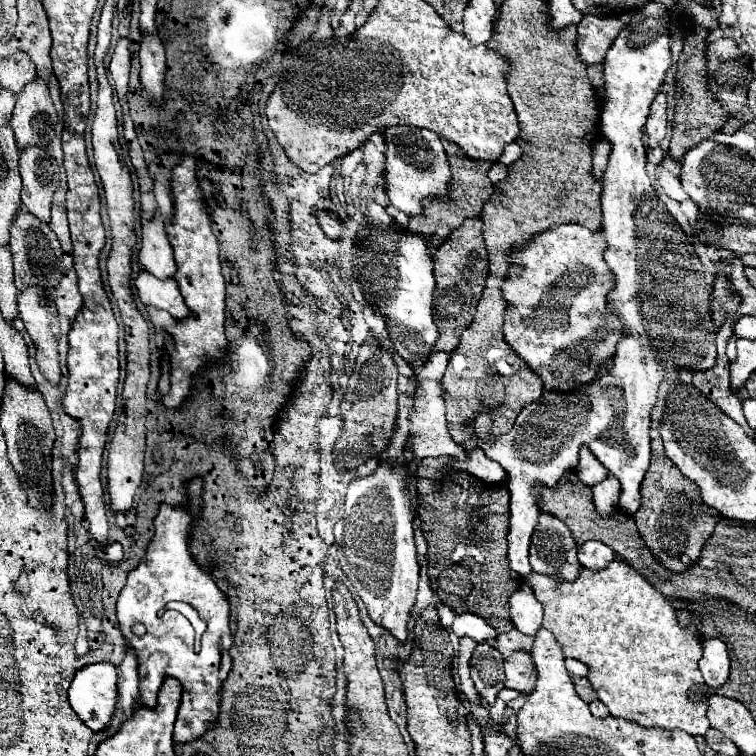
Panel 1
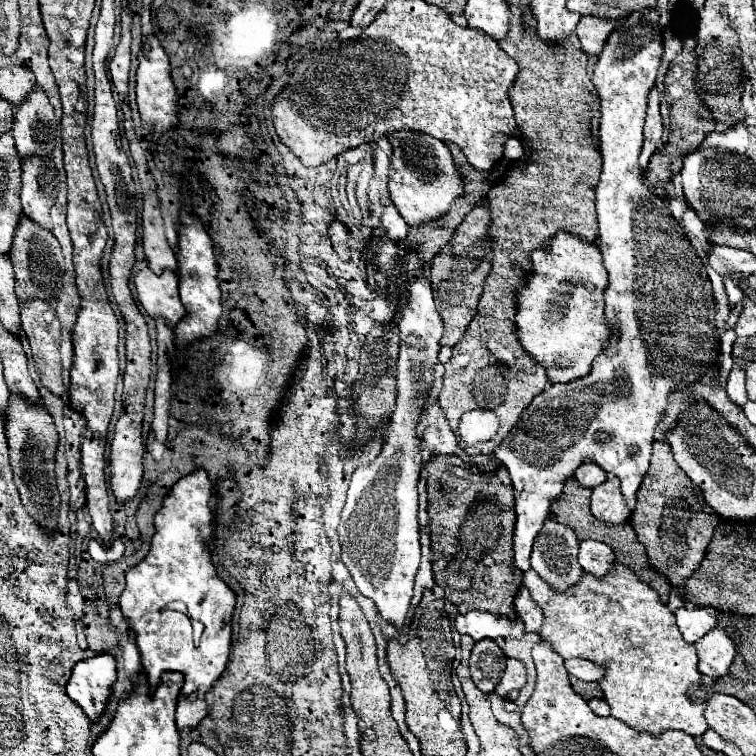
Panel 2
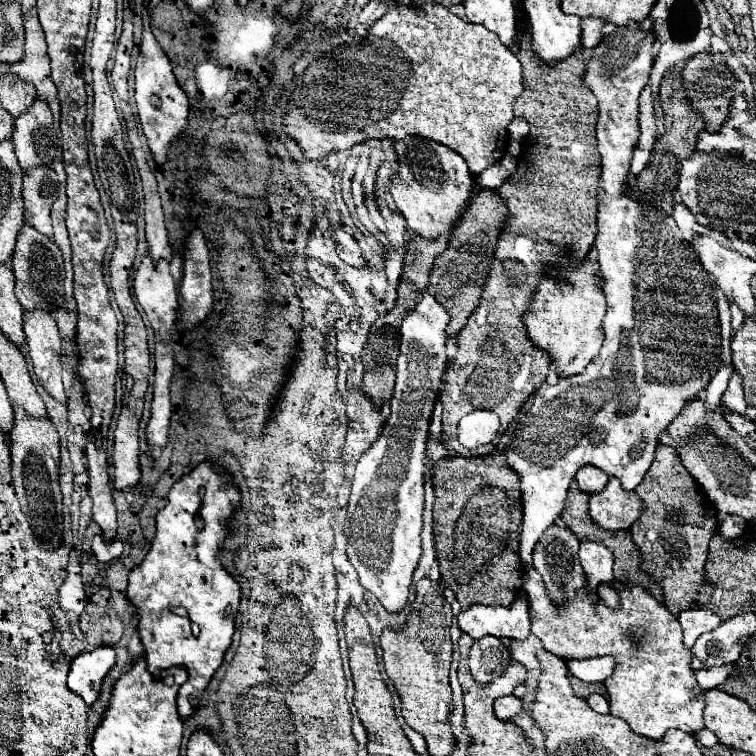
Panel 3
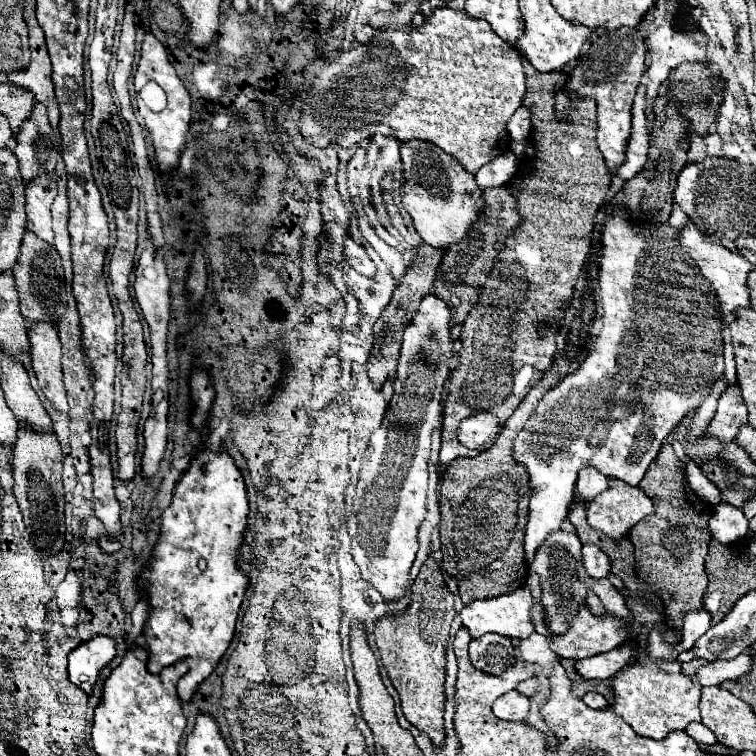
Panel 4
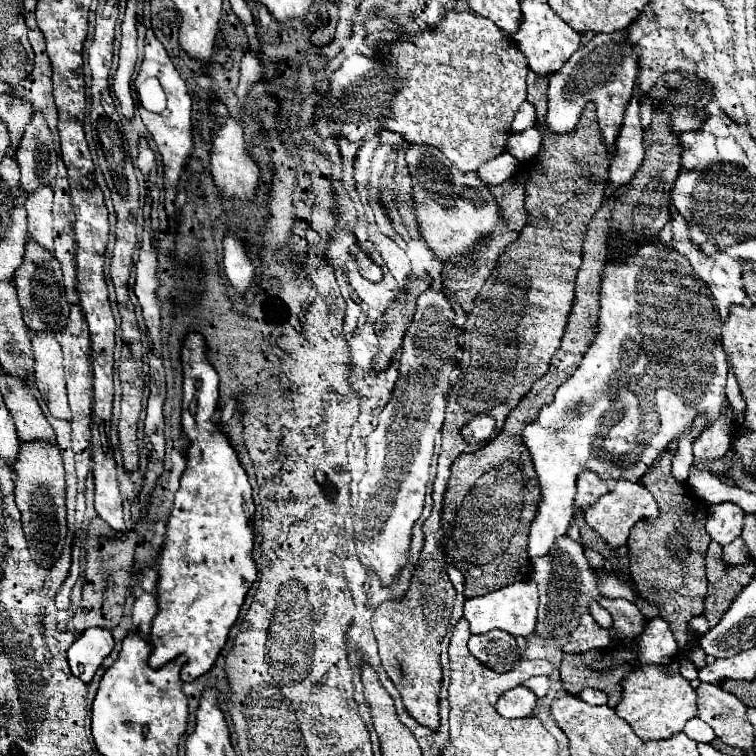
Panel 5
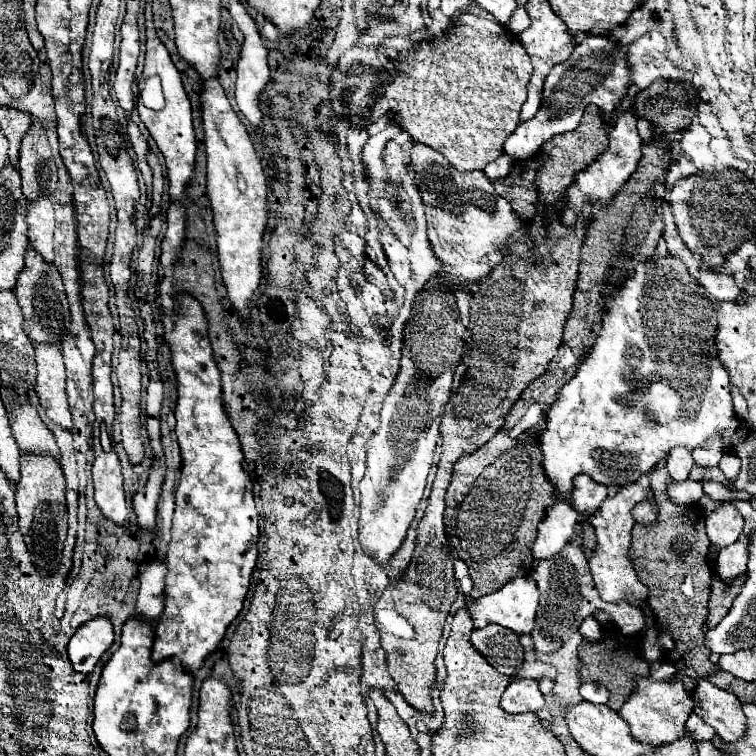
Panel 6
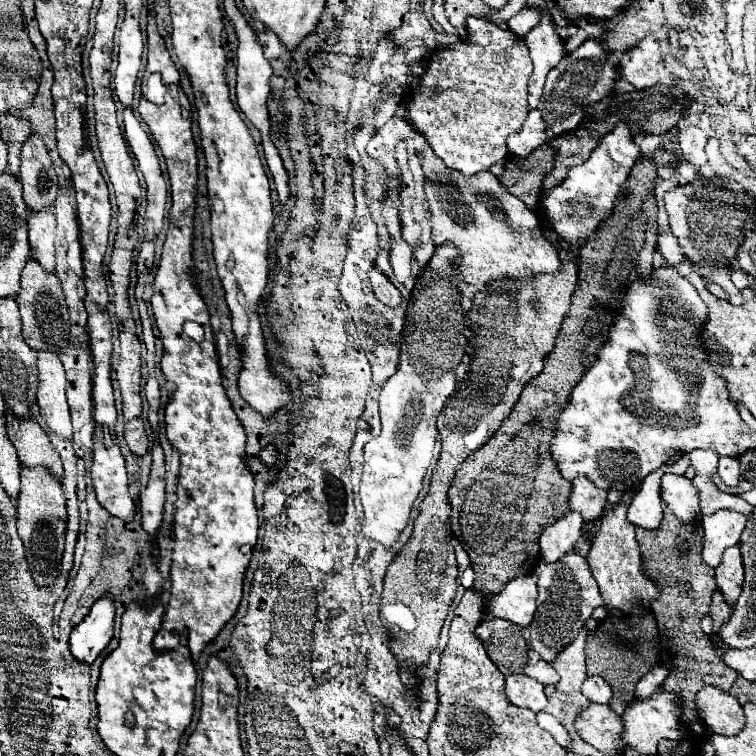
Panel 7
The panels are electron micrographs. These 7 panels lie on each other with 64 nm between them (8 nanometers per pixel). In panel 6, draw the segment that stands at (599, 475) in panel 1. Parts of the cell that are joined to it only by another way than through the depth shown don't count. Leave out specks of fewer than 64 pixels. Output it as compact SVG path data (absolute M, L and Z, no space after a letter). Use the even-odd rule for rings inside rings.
M576 476L574 478L574 494L572 494L572 506L580 514L594 514L602 500L606 500L608 492L604 484L594 482L590 476Z

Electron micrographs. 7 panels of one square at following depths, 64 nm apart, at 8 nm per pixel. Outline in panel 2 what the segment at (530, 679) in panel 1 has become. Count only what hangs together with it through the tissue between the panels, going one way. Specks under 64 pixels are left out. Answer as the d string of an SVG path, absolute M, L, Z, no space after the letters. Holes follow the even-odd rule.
M508 658L504 678L502 678L502 682L498 684L498 688L496 688L492 694L494 694L494 696L506 696L506 692L510 692L510 690L520 690L526 682L528 682L526 666L524 666L520 660L516 660L516 658Z

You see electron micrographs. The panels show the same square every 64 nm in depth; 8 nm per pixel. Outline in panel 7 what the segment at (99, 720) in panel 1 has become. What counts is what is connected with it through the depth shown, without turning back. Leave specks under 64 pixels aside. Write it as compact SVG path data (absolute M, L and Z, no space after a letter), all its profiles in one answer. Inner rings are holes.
M110 596L100 598L90 614L72 630L70 634L70 652L82 664L92 664L98 654L110 644L114 630L114 604Z

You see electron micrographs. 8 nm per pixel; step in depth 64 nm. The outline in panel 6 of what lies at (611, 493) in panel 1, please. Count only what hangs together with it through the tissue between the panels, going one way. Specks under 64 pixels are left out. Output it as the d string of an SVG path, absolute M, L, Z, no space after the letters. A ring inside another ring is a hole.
M638 482L636 484L626 484L626 486L618 486L618 492L614 496L608 496L602 506L588 516L588 522L590 526L594 528L596 532L596 538L598 538L598 548L594 550L592 558L590 558L590 568L592 568L592 574L594 574L594 582L596 582L596 588L600 592L600 596L608 602L620 602L620 600L626 600L630 604L636 604L636 606L642 606L646 602L646 596L648 596L648 588L644 584L640 584L640 580L636 580L636 572L634 572L634 566L628 558L628 544L632 540L632 526L634 526L634 518L632 518L632 510L636 504L640 502L650 502L656 510L656 504L654 504L654 496L650 494L648 488L640 486Z

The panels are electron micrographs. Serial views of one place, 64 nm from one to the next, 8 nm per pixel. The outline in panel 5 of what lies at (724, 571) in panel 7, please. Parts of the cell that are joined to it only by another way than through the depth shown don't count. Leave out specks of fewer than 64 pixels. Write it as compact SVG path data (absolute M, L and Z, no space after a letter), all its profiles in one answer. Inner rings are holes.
M742 538L724 546L724 562L736 566L736 564L744 564L748 558L750 558L750 554L748 554L748 548L746 548Z

